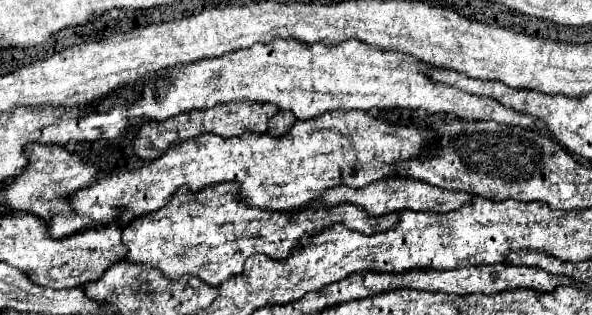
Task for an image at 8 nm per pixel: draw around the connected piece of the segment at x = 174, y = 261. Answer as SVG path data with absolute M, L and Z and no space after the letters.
M235 183L211 185L205 191L205 203L201 203L199 197L195 193L191 193L187 187L177 189L175 195L171 197L171 201L163 209L143 215L143 217L135 219L133 223L129 223L127 227L123 227L121 241L127 247L123 261L127 261L131 265L143 265L147 269L159 269L163 273L163 277L167 277L169 281L175 281L183 275L195 275L203 283L217 287L223 281L227 281L229 277L242 274L243 263L247 257L251 257L255 253L265 253L271 259L285 259L291 255L293 247L297 247L303 241L309 241L313 231L319 231L319 229L323 231L323 229L331 227L333 223L341 221L345 227L349 227L353 231L371 233L371 235L377 231L387 231L389 227L393 227L397 223L395 213L387 213L381 217L369 217L363 209L349 205L349 203L337 205L331 209L321 209L321 211L297 211L297 213L275 213L275 211L265 211L265 209L249 209L237 201L235 193L237 193Z

